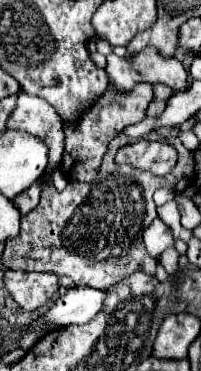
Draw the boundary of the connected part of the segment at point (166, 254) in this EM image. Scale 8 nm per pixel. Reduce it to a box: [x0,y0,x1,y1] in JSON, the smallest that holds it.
[159,247,180,275]

